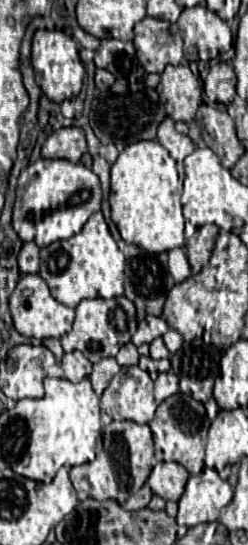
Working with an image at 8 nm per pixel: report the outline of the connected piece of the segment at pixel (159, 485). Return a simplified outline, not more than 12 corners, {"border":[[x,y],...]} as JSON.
{"border":[[158,462],[152,492],[180,500],[190,474],[182,464]]}

